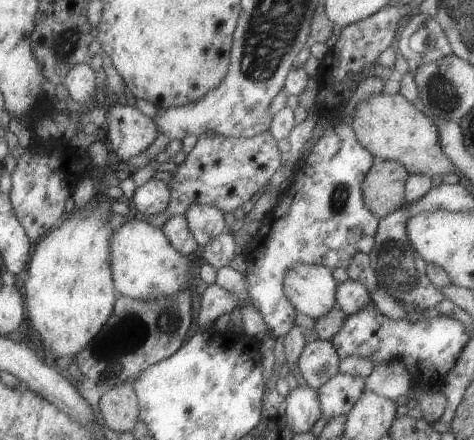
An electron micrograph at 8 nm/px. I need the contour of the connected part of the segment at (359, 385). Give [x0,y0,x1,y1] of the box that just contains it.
[316,374,364,420]

